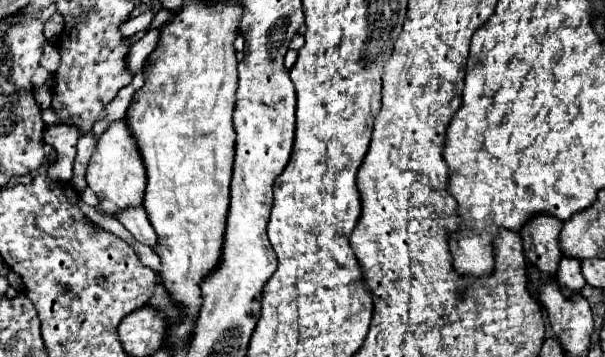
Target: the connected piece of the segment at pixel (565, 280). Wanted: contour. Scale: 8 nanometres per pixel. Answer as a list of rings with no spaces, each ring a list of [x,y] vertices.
[[[562,257],[558,271],[556,271],[556,279],[560,283],[560,289],[564,289],[564,295],[582,291],[582,287],[586,285],[586,281],[580,273],[580,261],[576,261],[572,257]]]

